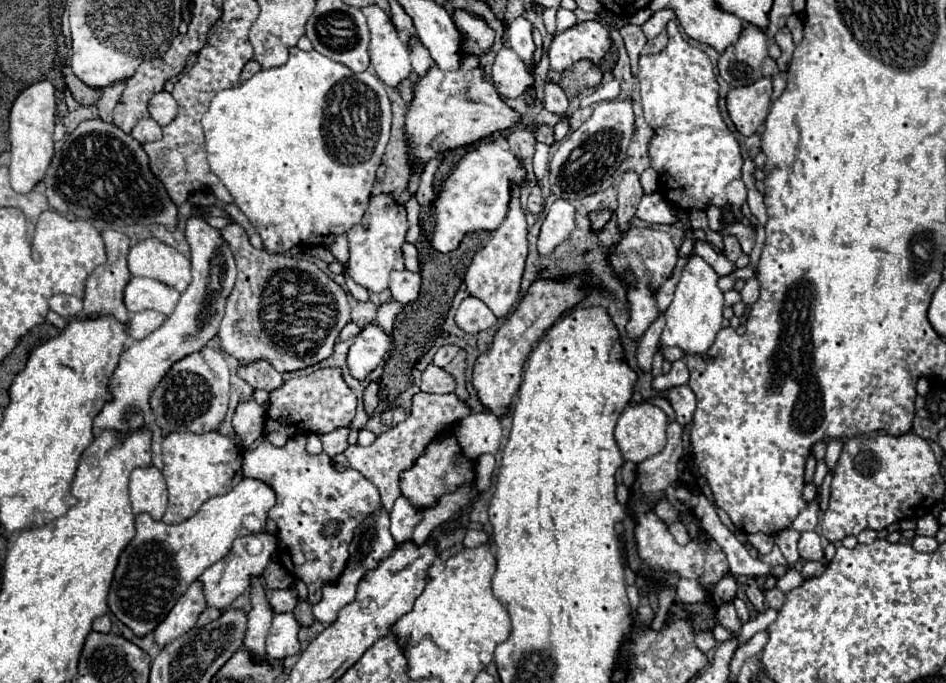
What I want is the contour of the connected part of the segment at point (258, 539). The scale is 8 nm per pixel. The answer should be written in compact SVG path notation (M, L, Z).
M267 531L265 533L251 533L251 535L235 539L231 551L221 561L213 563L211 567L207 567L199 575L199 581L203 583L207 607L215 607L219 611L227 609L249 587L247 575L261 575L263 573L263 569L269 563L275 549L277 549L277 537L267 533Z

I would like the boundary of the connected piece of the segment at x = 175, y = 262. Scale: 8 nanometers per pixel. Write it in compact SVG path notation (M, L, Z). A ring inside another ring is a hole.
M145 239L133 245L127 263L131 275L161 281L179 293L183 293L191 283L191 261L177 249L155 239Z

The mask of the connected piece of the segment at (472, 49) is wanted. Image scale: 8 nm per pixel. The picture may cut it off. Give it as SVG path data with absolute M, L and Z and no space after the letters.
M455 11L453 19L465 37L461 67L455 73L431 67L431 71L427 71L427 75L419 83L419 99L413 99L405 115L405 127L409 143L413 145L413 157L419 157L423 165L439 151L443 153L447 149L473 143L501 129L501 99L495 87L485 81L480 64L481 55L491 47L495 33L481 17L473 17L467 11Z

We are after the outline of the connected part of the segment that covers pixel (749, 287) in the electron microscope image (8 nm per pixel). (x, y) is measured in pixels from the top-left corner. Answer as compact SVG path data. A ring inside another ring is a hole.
M752 278L751 282L746 282L740 294L742 302L746 305L752 305L755 303L760 295L760 284L758 280L756 278Z

